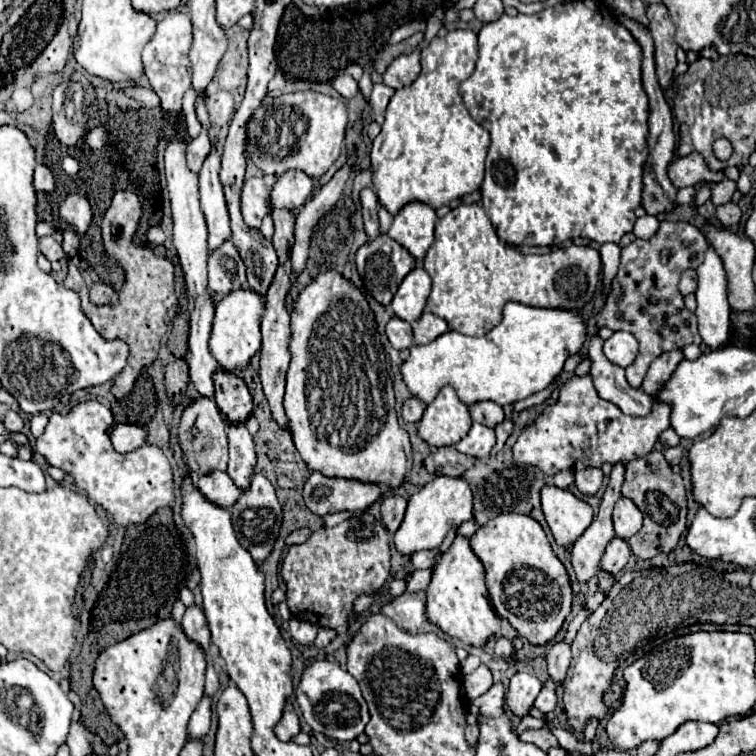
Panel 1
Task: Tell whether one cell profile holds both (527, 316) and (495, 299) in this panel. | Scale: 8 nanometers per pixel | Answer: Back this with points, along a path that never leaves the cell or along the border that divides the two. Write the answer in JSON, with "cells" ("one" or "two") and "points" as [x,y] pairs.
{"cells":"two","points":[[450,330],[475,337],[486,335],[502,321],[504,306],[510,302],[523,303],[523,305],[533,307],[581,310]]}

